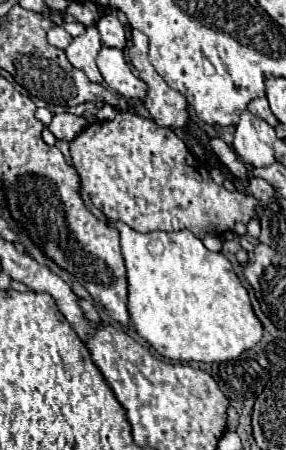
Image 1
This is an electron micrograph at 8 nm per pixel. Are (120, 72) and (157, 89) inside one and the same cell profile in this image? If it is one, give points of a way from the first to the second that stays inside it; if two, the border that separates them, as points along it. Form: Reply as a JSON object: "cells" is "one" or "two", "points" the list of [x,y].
{"cells":"two","points":[[126,51],[129,64],[137,76],[148,85],[148,94],[143,102]]}

